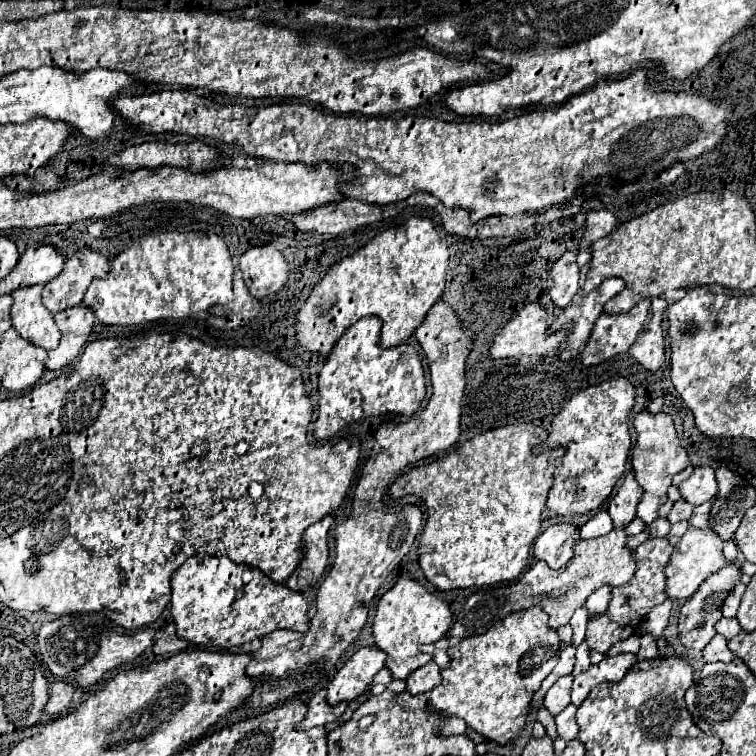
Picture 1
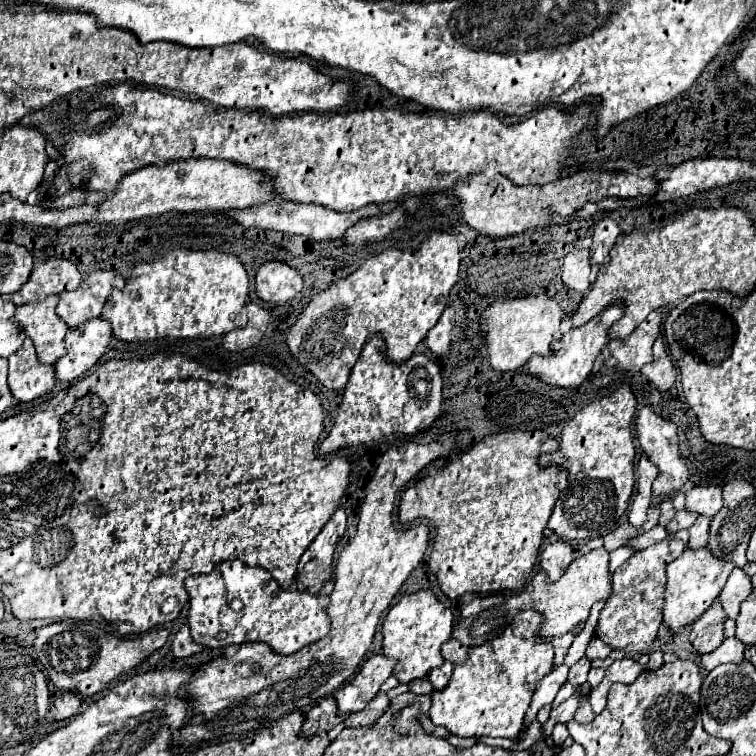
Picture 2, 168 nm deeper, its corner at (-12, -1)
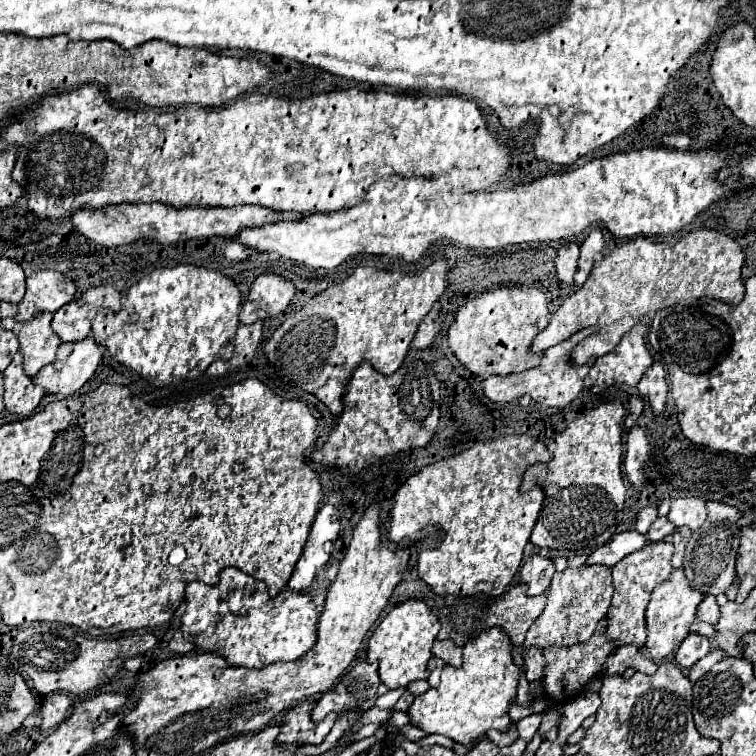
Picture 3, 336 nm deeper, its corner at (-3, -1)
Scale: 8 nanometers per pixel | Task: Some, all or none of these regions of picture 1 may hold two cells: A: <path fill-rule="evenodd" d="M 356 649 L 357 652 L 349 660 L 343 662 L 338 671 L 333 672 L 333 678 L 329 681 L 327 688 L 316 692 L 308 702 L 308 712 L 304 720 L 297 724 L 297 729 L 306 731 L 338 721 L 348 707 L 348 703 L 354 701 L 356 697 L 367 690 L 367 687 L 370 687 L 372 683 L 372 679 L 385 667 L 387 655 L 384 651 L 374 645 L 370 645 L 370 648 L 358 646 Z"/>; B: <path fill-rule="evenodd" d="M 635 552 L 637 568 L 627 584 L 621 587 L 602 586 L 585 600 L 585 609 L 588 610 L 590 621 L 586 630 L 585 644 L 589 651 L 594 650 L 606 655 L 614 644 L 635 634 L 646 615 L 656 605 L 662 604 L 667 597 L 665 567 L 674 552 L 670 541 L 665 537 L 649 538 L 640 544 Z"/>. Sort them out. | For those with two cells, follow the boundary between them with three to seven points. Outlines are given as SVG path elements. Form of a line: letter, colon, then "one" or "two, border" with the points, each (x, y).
A: two, border (326, 688), (326, 699), (329, 703), (333, 704), (339, 701), (347, 703)
B: two, border (613, 587), (606, 610), (590, 621)

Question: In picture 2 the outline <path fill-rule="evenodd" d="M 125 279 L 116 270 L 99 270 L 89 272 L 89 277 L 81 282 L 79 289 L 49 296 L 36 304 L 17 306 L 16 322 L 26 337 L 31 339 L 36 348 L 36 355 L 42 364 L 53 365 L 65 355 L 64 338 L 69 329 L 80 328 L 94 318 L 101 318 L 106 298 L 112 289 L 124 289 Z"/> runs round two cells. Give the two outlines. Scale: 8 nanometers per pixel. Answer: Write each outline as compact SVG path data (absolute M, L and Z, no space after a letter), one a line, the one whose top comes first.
M116 270L89 272L79 289L59 295L56 314L69 329L80 328L94 318L101 318L106 298L112 289L124 289L125 279Z
M49 296L36 304L21 305L16 309L17 325L26 334L26 337L32 340L38 360L46 365L53 365L59 357L65 355L64 338L69 328L56 314L58 303L59 296Z

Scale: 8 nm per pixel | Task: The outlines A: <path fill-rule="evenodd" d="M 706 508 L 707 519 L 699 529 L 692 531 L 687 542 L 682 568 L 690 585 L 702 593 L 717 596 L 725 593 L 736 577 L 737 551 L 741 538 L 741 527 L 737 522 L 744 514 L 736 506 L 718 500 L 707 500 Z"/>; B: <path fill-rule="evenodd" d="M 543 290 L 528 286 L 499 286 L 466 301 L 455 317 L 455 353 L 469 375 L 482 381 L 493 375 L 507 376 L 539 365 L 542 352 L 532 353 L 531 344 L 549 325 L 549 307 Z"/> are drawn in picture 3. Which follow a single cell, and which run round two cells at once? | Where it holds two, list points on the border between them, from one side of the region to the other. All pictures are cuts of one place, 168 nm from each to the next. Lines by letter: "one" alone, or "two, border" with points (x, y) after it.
A: one
B: one

